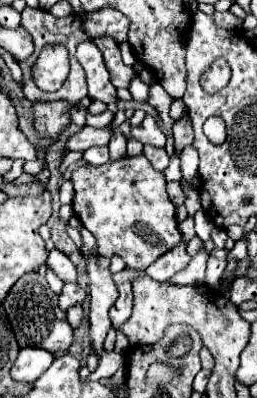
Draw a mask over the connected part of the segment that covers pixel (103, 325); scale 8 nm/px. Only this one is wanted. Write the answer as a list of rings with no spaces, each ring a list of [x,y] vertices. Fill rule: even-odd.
[[[80,227],[80,235],[82,235],[82,255],[86,257],[86,269],[90,275],[90,335],[96,355],[100,355],[106,333],[112,327],[108,309],[114,305],[118,289],[110,275],[110,259],[100,257],[100,253],[96,253],[96,239],[92,237],[92,233]]]

